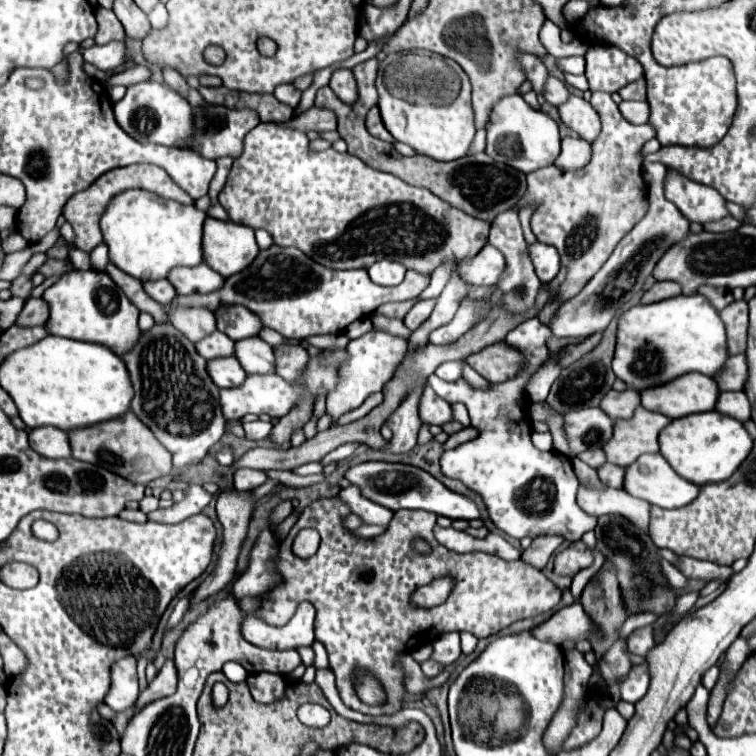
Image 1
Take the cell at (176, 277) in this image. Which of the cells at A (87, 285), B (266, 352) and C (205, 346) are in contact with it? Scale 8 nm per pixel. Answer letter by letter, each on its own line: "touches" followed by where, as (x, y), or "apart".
A: apart
B: apart
C: apart

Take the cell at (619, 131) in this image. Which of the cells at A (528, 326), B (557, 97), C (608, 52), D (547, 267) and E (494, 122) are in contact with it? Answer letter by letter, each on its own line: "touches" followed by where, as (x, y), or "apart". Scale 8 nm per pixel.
A: touches (542, 321)
B: apart
C: touches (603, 91)
D: touches (557, 253)
E: touches (539, 168)

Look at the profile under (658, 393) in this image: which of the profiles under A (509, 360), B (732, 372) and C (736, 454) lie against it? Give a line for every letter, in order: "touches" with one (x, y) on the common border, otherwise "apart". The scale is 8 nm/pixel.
A: apart
B: touches (717, 383)
C: touches (692, 413)

